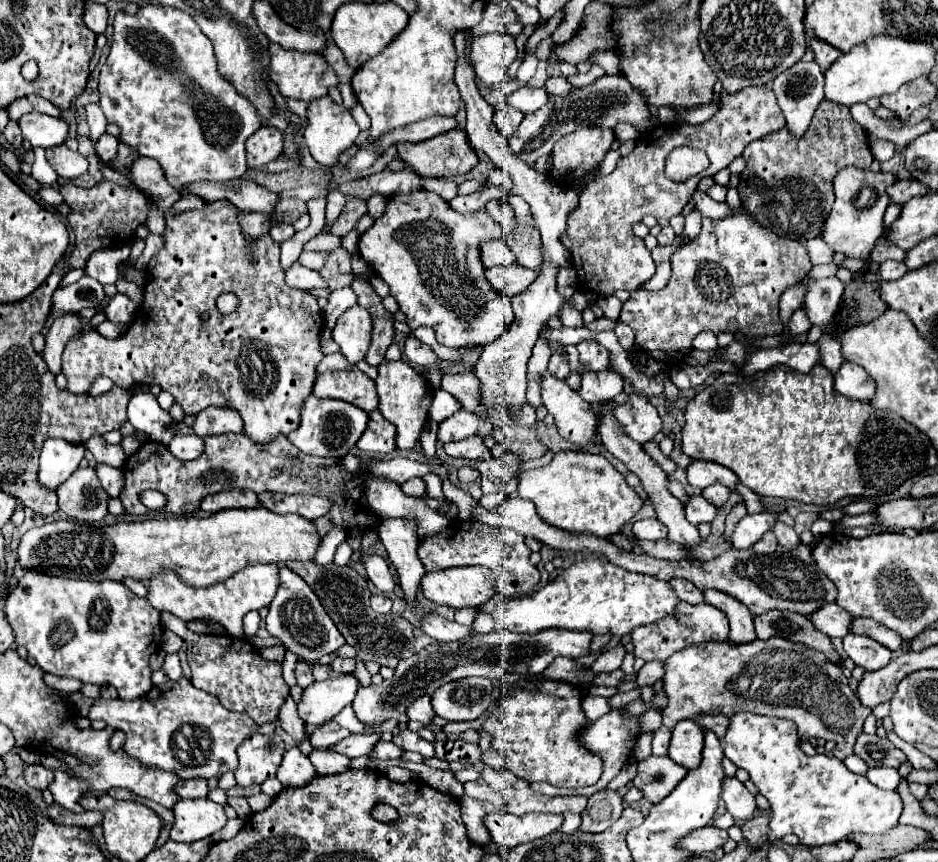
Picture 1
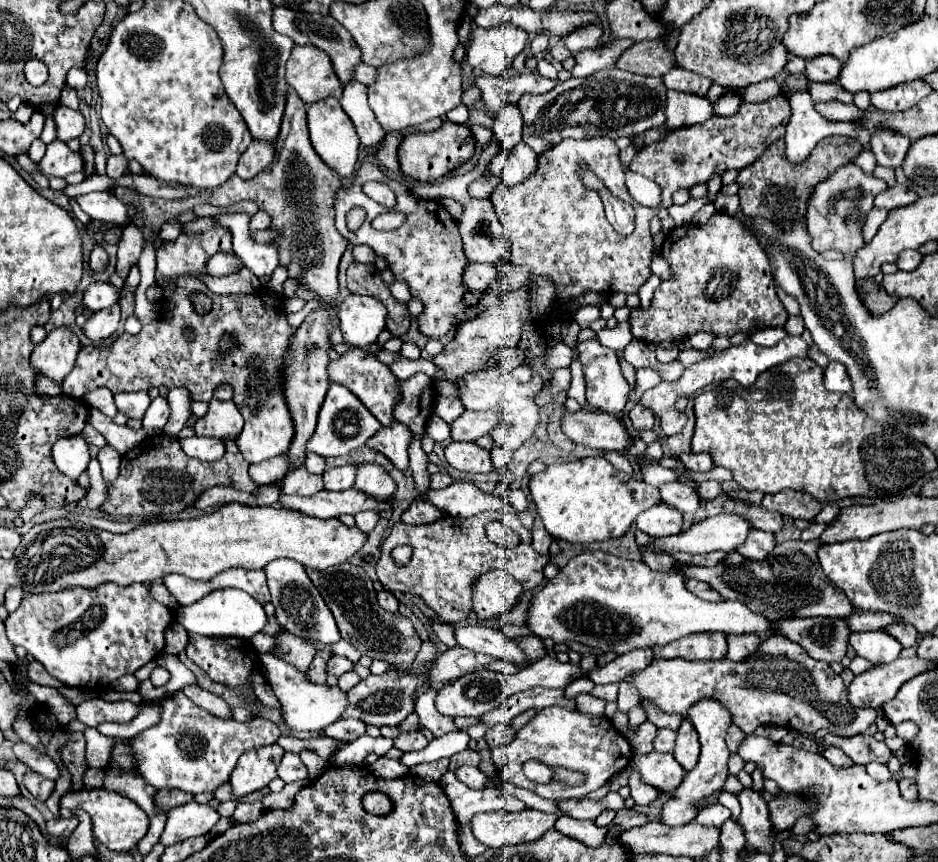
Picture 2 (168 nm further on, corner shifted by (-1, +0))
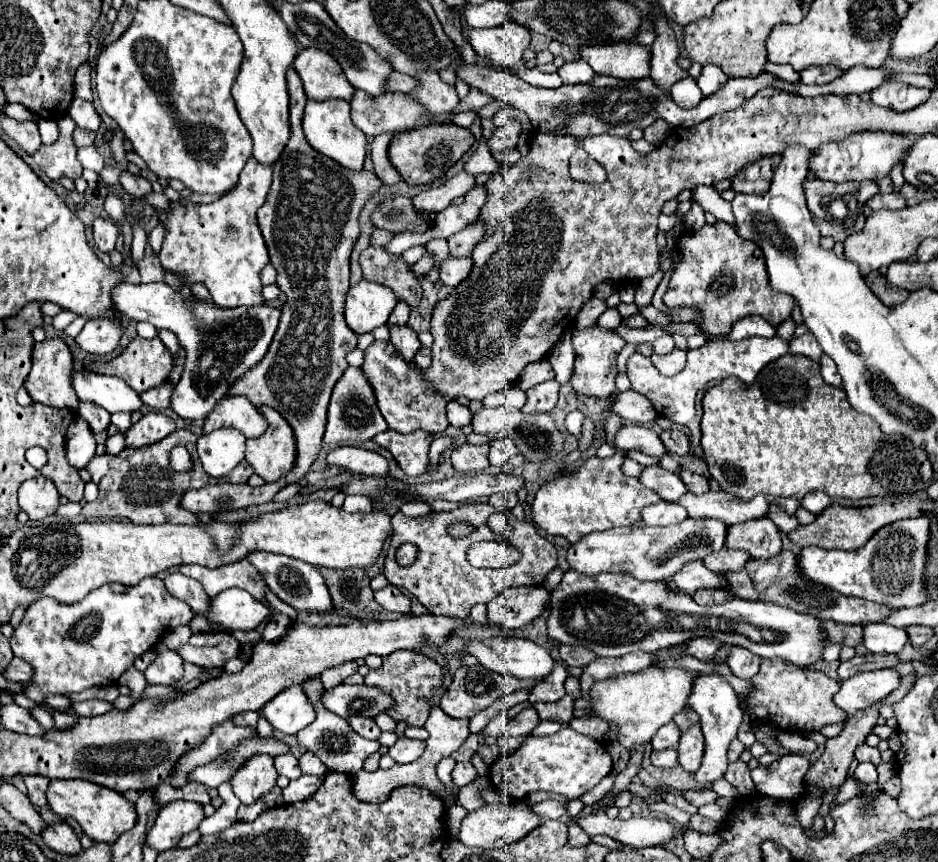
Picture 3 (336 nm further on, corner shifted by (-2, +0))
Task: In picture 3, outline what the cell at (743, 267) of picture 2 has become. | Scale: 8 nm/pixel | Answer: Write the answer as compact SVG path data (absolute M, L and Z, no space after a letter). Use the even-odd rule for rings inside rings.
M716 222L714 226L706 224L696 232L684 232L678 238L676 248L682 254L682 262L676 266L676 270L670 278L668 292L664 294L663 302L669 309L688 306L688 308L702 310L702 330L704 332L716 334L716 336L728 334L736 320L740 320L744 316L752 316L752 314L762 316L772 326L778 326L790 318L790 312L794 308L794 298L790 294L772 290L760 248L750 240L740 240L740 236L736 236L736 230L730 224Z

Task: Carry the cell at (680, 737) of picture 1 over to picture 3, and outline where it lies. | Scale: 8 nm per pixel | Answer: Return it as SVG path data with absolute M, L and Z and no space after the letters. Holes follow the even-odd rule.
M692 724L686 732L682 732L678 744L678 762L686 772L694 774L702 764L702 756L704 756L704 734L698 724Z

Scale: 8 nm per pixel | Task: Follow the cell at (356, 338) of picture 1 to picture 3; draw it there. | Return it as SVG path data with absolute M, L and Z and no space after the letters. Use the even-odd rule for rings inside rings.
M360 280L346 294L344 316L356 334L364 334L386 324L396 304L398 298L392 288L370 280Z

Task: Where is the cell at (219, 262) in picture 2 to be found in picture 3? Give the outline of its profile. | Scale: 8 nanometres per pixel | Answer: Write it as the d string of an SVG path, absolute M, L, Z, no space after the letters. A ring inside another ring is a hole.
M250 158L240 174L238 184L210 204L178 204L170 202L168 210L156 210L158 220L166 228L162 250L158 252L166 272L182 276L184 288L204 284L216 304L224 308L262 304L260 272L270 262L266 242L256 222L256 210L264 204L272 184L272 168L256 164Z

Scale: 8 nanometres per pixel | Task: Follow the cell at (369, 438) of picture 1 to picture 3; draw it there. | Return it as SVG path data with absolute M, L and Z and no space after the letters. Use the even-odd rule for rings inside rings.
M386 430L374 436L374 442L390 450L394 460L408 476L422 476L430 472L428 448L432 442L432 434L420 430L412 434L400 434L394 430Z

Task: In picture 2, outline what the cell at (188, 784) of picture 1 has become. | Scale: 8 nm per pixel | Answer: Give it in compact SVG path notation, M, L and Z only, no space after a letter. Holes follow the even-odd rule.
M163 788L157 792L155 796L157 804L163 808L163 810L171 810L175 806L181 806L181 804L187 804L193 800L193 794L187 794L187 792L181 792L177 788Z

